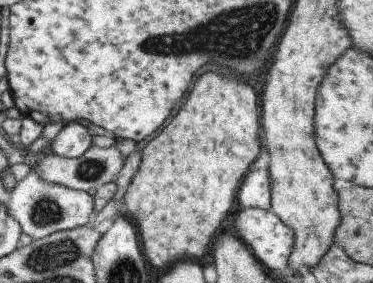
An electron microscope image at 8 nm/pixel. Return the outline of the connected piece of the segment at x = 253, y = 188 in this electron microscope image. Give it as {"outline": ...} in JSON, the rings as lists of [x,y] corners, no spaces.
{"outline":[[[250,170],[242,180],[236,200],[242,208],[270,210],[270,178],[268,170]]]}

